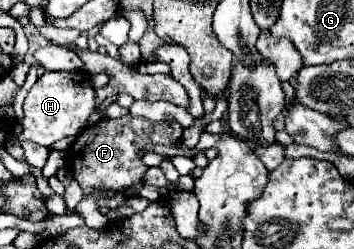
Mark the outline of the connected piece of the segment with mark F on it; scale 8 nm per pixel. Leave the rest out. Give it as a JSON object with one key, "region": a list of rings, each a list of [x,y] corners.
{"region":[[[130,114],[118,120],[102,118],[98,124],[92,124],[78,134],[68,154],[68,168],[82,186],[84,194],[90,194],[90,190],[96,186],[108,190],[120,190],[140,182],[144,172],[148,170],[142,164],[142,154],[146,146],[178,144],[180,138],[182,138],[180,124],[156,124],[146,118],[134,118]]]}

